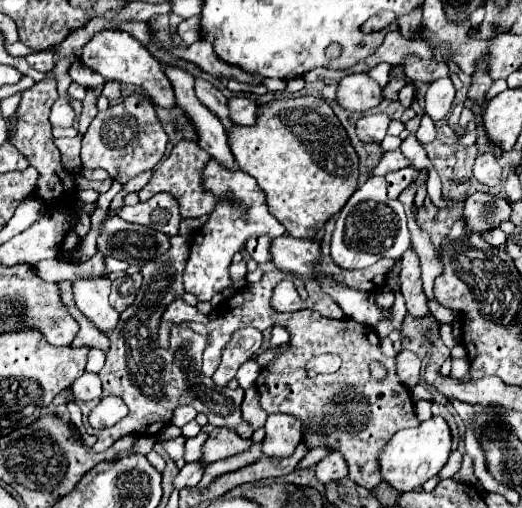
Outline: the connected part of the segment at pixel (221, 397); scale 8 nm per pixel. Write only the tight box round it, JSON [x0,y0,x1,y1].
[91,235,253,451]

